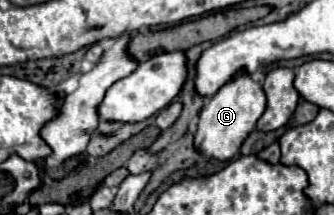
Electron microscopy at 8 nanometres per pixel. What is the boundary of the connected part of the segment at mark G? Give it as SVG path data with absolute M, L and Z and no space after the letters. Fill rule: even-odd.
M240 74L236 80L232 80L232 84L220 88L220 92L216 92L216 96L208 98L204 104L194 136L194 148L212 160L230 162L238 154L242 142L254 130L256 120L264 114L264 108L266 100L260 84L256 84L248 74Z

